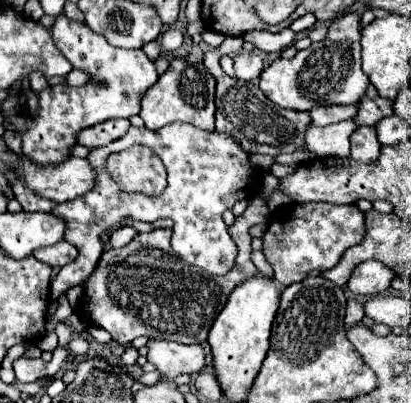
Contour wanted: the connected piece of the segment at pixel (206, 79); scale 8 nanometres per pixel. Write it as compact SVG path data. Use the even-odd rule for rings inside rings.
M175 58L167 72L159 76L159 80L143 94L141 112L145 126L151 130L159 130L173 122L187 122L201 130L215 130L215 78L201 64L189 64L187 60Z

